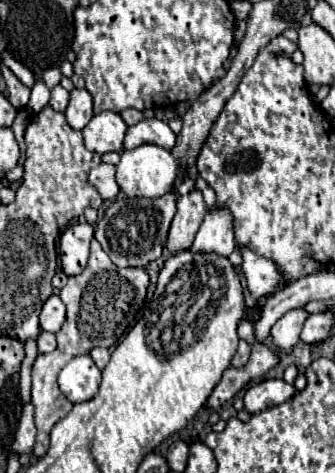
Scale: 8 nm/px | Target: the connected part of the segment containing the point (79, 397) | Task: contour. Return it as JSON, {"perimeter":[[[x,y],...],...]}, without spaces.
{"perimeter":[[[82,354],[70,360],[58,376],[58,386],[70,402],[90,400],[92,396],[96,396],[100,382],[102,374],[90,354]]]}

